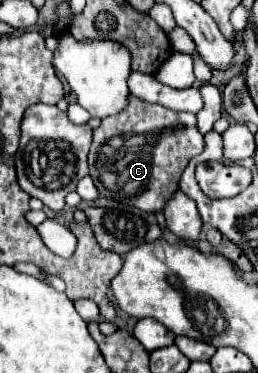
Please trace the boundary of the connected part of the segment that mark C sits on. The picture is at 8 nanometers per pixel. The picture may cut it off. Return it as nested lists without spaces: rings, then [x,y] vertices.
[[[129,96],[129,106],[121,114],[103,118],[101,126],[93,130],[89,170],[101,196],[155,212],[163,210],[167,198],[175,194],[185,166],[203,148],[205,142],[197,130],[195,114],[175,112]]]

